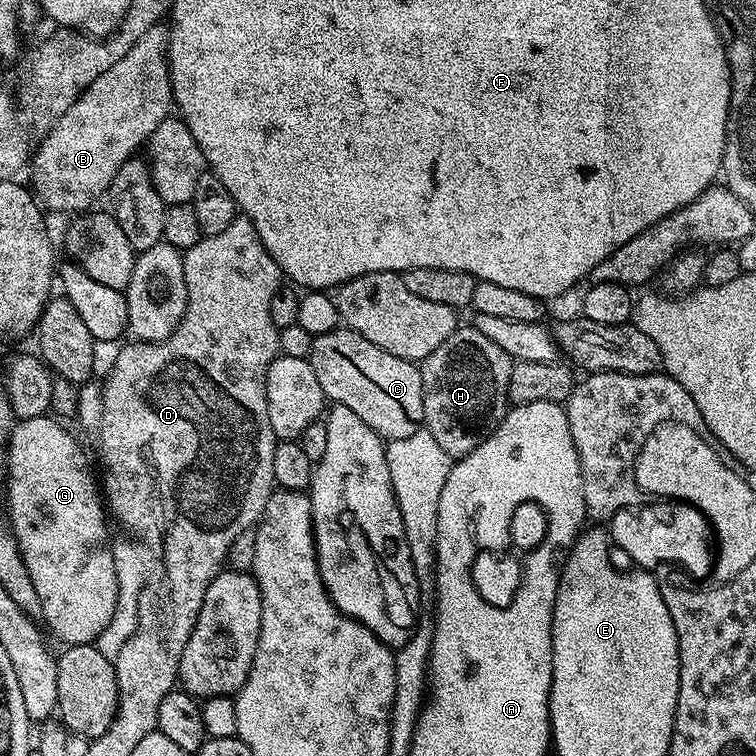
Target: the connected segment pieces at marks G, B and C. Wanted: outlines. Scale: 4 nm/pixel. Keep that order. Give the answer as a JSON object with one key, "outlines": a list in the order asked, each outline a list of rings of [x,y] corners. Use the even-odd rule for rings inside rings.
{"outlines":[[[[45,414],[38,418],[26,418],[13,423],[12,433],[8,439],[8,505],[6,511],[14,534],[18,538],[18,546],[22,550],[22,558],[26,562],[26,570],[30,572],[30,578],[34,581],[34,590],[38,590],[38,602],[42,602],[42,620],[48,623],[47,631],[57,636],[61,640],[61,645],[71,646],[73,644],[90,644],[106,630],[110,618],[114,618],[114,606],[118,602],[118,584],[114,578],[114,558],[110,547],[110,535],[108,528],[104,525],[106,508],[102,503],[102,492],[98,487],[98,480],[92,477],[92,472],[88,469],[88,456],[80,449],[80,444],[59,424],[56,420],[51,420],[51,415]]],[[[163,23],[150,26],[150,30],[146,30],[146,34],[142,34],[142,38],[138,38],[138,42],[134,42],[134,46],[130,46],[130,50],[126,50],[126,54],[122,54],[122,58],[118,58],[106,74],[98,74],[98,78],[90,82],[88,89],[75,100],[70,110],[66,110],[66,114],[62,114],[62,118],[39,141],[30,157],[30,188],[49,213],[76,214],[87,209],[91,200],[99,196],[101,199],[112,185],[114,174],[118,174],[120,167],[137,155],[136,147],[147,145],[148,137],[173,111],[172,83],[168,78],[168,34],[169,29]]],[[[341,326],[312,337],[310,363],[325,397],[332,404],[354,410],[354,414],[358,414],[358,418],[362,418],[362,422],[366,422],[366,426],[385,441],[407,438],[422,427],[422,374],[413,361],[386,354],[382,346],[374,346],[374,342],[366,342],[362,334]]]]}

